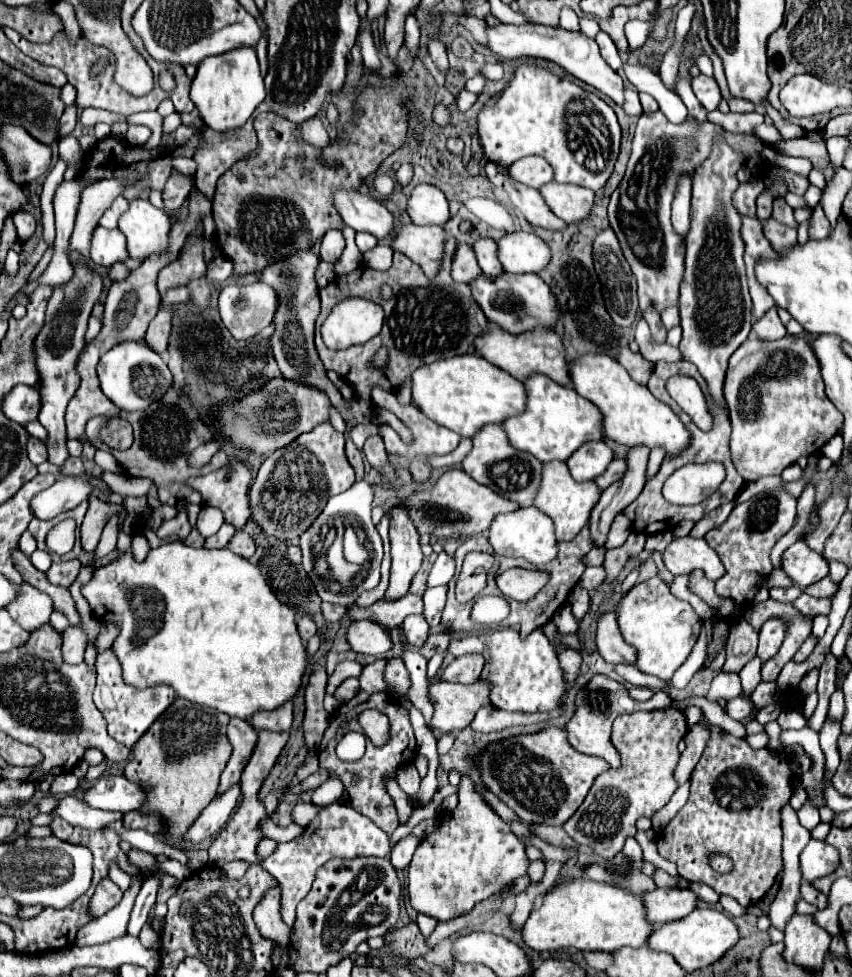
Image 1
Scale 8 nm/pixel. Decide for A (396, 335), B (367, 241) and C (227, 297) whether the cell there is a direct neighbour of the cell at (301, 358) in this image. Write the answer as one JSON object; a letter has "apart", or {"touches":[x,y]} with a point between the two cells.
{"A":{"touches":[314,330]},"B":"apart","C":{"touches":[275,294]}}

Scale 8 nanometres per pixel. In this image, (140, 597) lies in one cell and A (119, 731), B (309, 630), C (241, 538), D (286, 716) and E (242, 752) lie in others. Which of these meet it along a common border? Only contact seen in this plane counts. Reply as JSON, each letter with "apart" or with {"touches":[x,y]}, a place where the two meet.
{"A":{"touches":[136,686]},"B":{"touches":[298,632]},"C":{"touches":[237,553]},"D":{"touches":[269,710]},"E":{"touches":[239,718]}}

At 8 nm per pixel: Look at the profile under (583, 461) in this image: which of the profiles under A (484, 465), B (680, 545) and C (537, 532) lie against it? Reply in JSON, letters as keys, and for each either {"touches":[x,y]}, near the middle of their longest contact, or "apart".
{"A":"apart","B":"apart","C":"apart"}

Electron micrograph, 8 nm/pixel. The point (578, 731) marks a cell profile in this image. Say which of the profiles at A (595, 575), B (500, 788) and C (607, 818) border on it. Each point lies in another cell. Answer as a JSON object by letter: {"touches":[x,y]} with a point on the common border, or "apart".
{"A":"apart","B":{"touches":[580,751]},"C":{"touches":[627,713]}}

